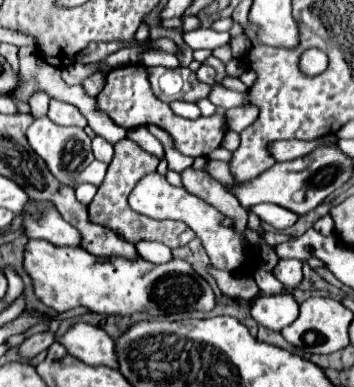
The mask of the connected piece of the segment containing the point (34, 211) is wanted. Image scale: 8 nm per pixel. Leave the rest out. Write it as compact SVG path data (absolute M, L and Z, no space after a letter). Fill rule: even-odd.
M28 200L22 212L22 232L26 238L48 240L56 246L80 246L80 232L62 220L56 208L38 208L34 200Z

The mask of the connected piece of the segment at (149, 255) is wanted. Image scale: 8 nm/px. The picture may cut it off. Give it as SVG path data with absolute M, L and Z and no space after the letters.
M140 242L136 244L136 250L140 252L144 260L154 262L154 264L164 264L172 260L172 252L168 252L168 248L160 242Z

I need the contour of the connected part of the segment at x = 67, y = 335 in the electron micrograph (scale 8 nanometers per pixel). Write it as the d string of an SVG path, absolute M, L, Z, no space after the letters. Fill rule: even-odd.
M76 322L60 338L56 338L56 342L60 342L68 354L84 364L116 368L114 340L98 326Z

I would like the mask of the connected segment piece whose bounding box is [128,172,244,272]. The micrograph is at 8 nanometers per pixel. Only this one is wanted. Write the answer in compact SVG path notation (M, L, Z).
M152 172L152 174L144 176L140 180L140 184L132 190L128 202L136 212L140 212L144 216L158 218L158 220L170 218L170 220L186 222L196 232L196 236L202 240L214 268L234 272L244 264L242 238L230 226L220 224L224 220L224 216L220 216L220 212L216 212L216 208L212 208L210 204L204 204L204 200L200 200L198 196L192 196L184 188L174 188L172 184L168 184L168 180L164 176L160 176L158 172Z

